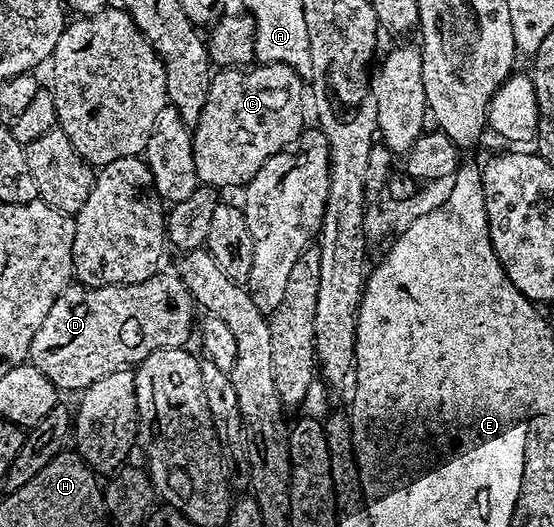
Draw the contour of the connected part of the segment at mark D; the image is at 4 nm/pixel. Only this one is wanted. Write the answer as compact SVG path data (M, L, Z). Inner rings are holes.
M156 273L140 283L125 283L118 287L68 285L57 301L53 301L53 309L49 309L45 321L41 321L41 329L33 333L29 361L41 369L60 392L81 393L93 385L93 381L101 381L101 377L109 377L109 373L137 365L157 349L183 347L190 335L192 338L197 323L197 304L178 274L163 274Z

